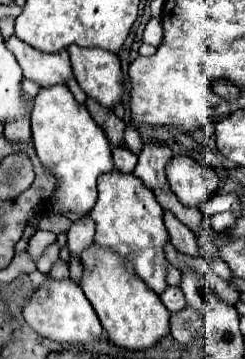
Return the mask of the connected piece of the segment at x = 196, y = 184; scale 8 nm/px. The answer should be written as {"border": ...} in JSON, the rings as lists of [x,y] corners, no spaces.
{"border":[[[173,156],[165,168],[169,188],[185,206],[197,206],[219,192],[219,176],[211,168],[203,168],[189,156]]]}

